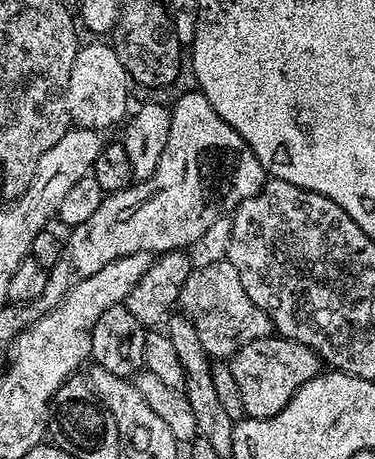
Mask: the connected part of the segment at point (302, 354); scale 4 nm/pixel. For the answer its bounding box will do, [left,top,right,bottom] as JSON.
[227,337,323,419]

